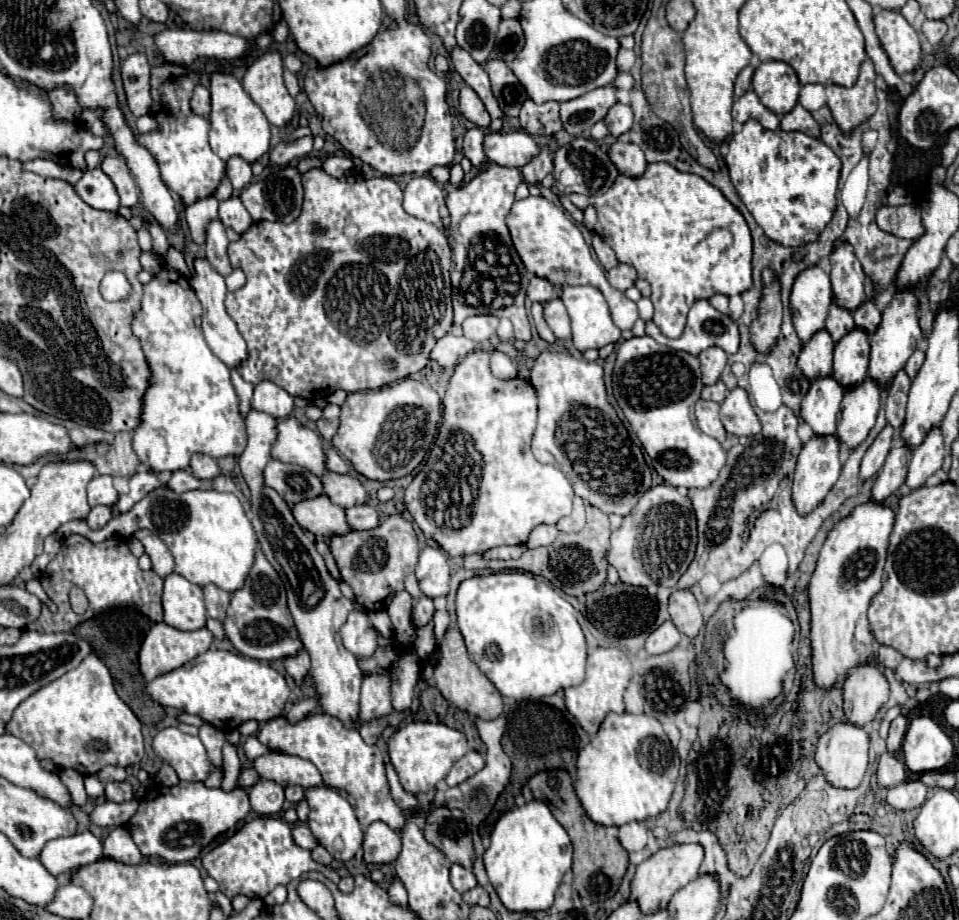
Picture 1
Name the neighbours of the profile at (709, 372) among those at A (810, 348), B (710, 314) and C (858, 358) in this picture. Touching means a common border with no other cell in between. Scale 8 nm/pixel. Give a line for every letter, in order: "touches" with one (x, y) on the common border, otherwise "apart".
A: apart
B: touches (712, 347)
C: apart

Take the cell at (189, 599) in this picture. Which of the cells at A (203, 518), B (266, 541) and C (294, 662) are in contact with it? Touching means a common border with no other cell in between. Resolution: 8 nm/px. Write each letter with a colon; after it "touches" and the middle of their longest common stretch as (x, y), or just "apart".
A: touches (187, 579)
B: apart
C: apart

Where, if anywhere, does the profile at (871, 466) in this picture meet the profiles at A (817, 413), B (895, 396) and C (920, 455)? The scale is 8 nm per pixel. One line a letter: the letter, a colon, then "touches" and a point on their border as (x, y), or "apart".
A: apart
B: touches (892, 427)
C: apart

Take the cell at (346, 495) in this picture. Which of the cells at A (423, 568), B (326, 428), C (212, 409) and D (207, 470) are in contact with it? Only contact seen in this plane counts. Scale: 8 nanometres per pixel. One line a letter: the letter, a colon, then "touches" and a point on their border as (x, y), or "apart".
A: apart
B: apart
C: apart
D: apart

